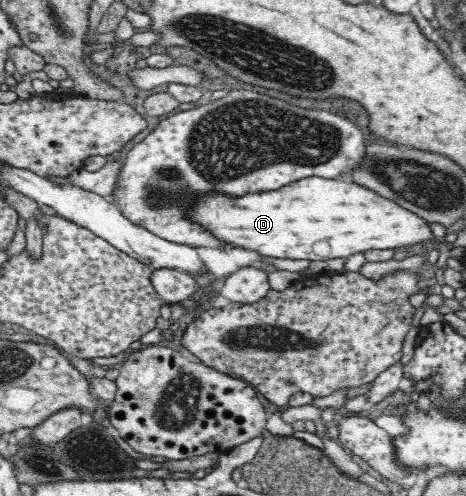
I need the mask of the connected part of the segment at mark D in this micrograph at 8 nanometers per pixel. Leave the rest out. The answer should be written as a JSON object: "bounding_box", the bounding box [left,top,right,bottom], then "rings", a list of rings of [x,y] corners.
{"bounding_box":[190,177,435,261],"rings":[[[305,177],[283,189],[231,199],[227,195],[199,197],[190,219],[230,243],[267,257],[326,261],[371,249],[414,246],[435,239],[430,224],[416,213],[397,205],[357,182]]]}

